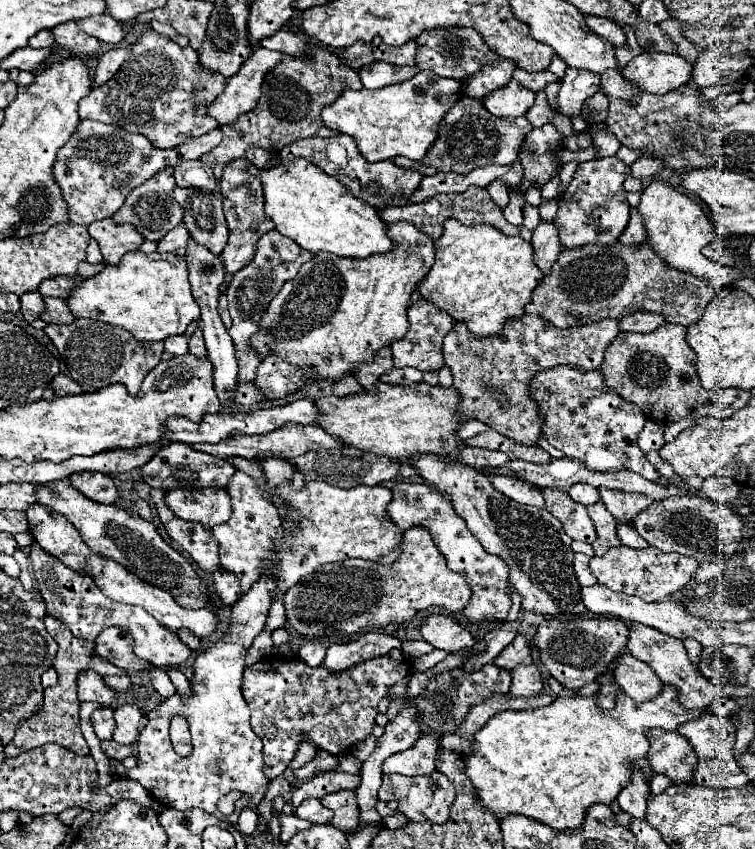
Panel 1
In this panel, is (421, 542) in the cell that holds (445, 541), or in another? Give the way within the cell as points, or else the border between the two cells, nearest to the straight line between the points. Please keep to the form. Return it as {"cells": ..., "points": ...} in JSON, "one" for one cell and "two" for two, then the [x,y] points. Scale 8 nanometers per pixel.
{"cells":"two","points":[[403,532],[412,527],[424,527],[424,529],[427,529],[432,536],[434,545],[444,556],[447,566],[452,571],[466,576],[470,590]]}

